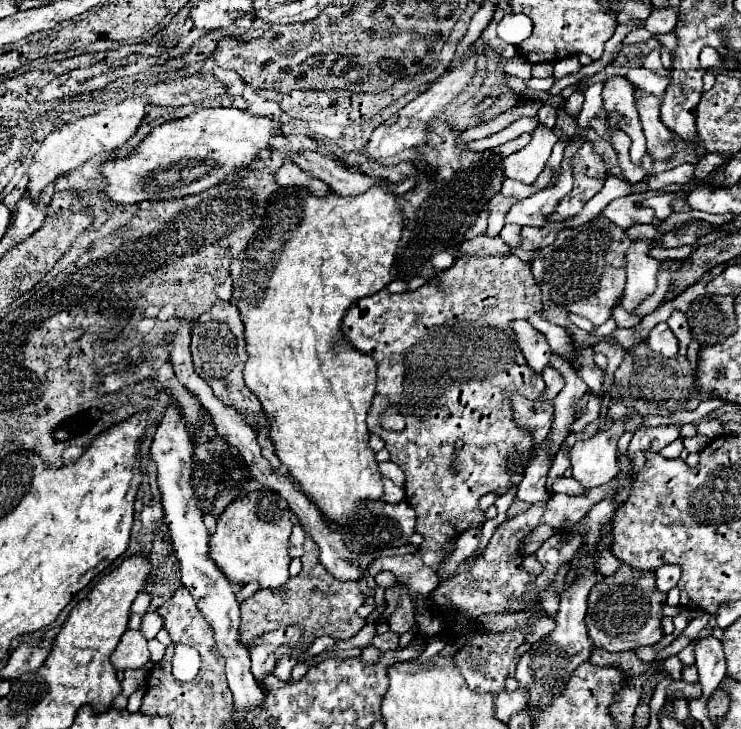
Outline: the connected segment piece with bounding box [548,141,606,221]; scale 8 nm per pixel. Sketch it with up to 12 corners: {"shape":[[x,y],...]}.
{"shape":[[592,141],[572,157],[572,191],[550,221],[574,217],[604,185],[606,167]]}

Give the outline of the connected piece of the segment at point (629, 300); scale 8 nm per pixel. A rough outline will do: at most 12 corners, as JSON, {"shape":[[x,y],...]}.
{"shape":[[652,239],[626,251],[628,281],[622,307],[634,311],[656,289],[660,263],[650,257]]}

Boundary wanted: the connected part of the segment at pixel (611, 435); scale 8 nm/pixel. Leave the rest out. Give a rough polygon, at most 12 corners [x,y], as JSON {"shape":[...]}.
{"shape":[[618,419],[570,449],[572,477],[586,489],[618,475]]}

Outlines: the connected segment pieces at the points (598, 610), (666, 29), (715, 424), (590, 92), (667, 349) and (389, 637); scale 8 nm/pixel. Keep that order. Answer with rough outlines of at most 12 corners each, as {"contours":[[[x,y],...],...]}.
{"contours":[[[626,563],[590,589],[596,647],[634,651],[662,639],[666,593]],[[652,9],[644,23],[650,35],[676,27],[674,9]],[[718,419],[696,421],[700,435],[716,439],[724,435],[724,427]],[[594,83],[584,91],[578,125],[586,129],[590,119],[602,109],[602,87]],[[658,323],[648,341],[652,351],[674,357],[678,341],[666,323]],[[388,631],[376,635],[370,645],[380,651],[398,647],[400,635]]]}

